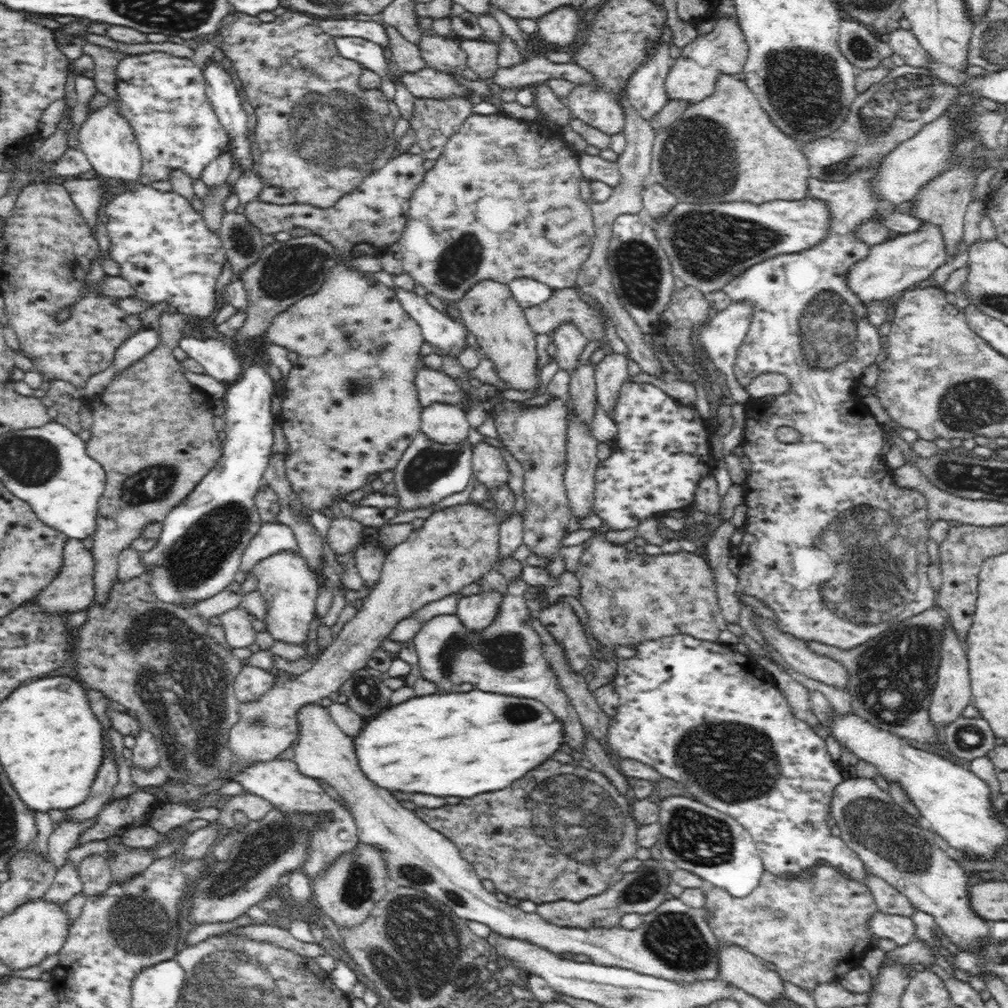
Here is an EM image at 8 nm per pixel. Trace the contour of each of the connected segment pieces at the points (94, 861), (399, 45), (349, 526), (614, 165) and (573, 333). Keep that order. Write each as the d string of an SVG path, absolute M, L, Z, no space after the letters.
M92 854L83 858L79 868L79 876L86 897L99 897L111 885L111 861L105 854Z
M377 17L380 25L386 29L388 33L388 41L390 41L389 48L392 53L393 60L398 64L398 68L402 72L418 72L422 68L426 68L426 61L422 59L421 52L418 45L406 40L400 33L396 30L396 27L386 24L383 20Z
M334 517L328 528L327 542L330 548L343 557L357 546L366 542L368 530L356 520L348 517Z
M584 151L574 152L574 156L579 162L584 179L587 181L598 180L612 189L621 184L622 176L617 162L603 160L600 156L589 156Z
M573 322L558 324L558 328L551 333L556 347L555 361L560 370L567 370L571 374L581 363L580 354L589 340L573 325Z

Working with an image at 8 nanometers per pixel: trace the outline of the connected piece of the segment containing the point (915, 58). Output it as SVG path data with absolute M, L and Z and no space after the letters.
M892 30L888 36L888 44L894 54L905 60L906 65L924 67L928 62L928 52L922 48L916 35L911 30Z

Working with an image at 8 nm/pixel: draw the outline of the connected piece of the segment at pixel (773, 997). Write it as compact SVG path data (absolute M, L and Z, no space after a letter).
M737 944L718 946L718 974L750 996L776 1007L784 993L783 978L759 957Z

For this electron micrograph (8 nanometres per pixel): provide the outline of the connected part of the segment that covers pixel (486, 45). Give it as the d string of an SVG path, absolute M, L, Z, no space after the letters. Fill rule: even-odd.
M458 39L459 47L466 53L467 67L473 70L479 80L491 81L495 72L499 69L497 56L499 53L499 45L488 40L470 40Z

